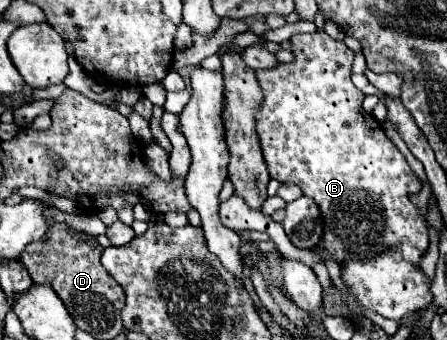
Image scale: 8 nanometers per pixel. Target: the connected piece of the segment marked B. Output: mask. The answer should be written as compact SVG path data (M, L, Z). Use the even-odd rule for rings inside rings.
M327 32L315 34L293 34L291 36L291 52L295 56L293 62L277 66L269 70L255 70L257 82L263 90L263 102L257 110L257 134L261 140L261 150L269 168L271 178L287 184L297 184L305 196L313 198L319 206L323 220L323 236L317 244L317 250L299 249L295 247L286 235L282 224L271 220L259 210L247 208L241 198L231 196L227 202L221 202L221 220L225 226L241 232L241 230L256 230L266 232L275 242L277 250L287 260L303 262L313 268L315 264L327 266L325 254L329 254L337 264L345 264L353 260L353 252L359 252L363 260L375 258L381 252L401 252L403 260L419 266L421 258L429 248L429 224L417 206L409 200L407 194L419 192L421 182L409 168L403 154L397 146L385 136L381 122L367 114L361 108L365 94L355 88L351 82L351 64L353 52L345 46L345 42L333 40Z

